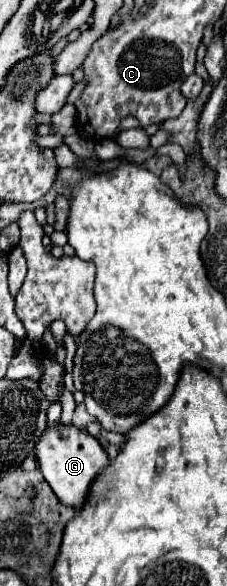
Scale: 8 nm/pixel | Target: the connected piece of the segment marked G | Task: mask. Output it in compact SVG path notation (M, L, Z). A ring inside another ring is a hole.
M61 422L49 424L43 430L43 434L39 436L39 440L35 442L33 450L35 450L39 470L41 470L43 478L47 480L47 484L53 488L55 496L63 504L73 506L73 508L81 508L93 478L97 476L97 472L101 468L105 468L109 464L105 450L101 448L101 444L91 434L87 434L81 428L61 424Z

